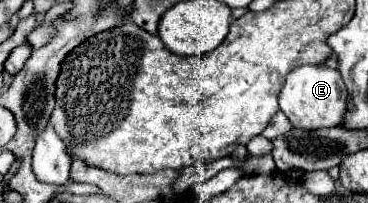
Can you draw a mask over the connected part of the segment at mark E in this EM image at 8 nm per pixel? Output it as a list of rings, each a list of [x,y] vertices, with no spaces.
[[[301,65],[287,75],[285,87],[279,93],[279,107],[289,117],[293,127],[337,127],[343,123],[343,115],[347,111],[347,91],[343,87],[343,77],[339,71],[329,69],[327,65]]]

